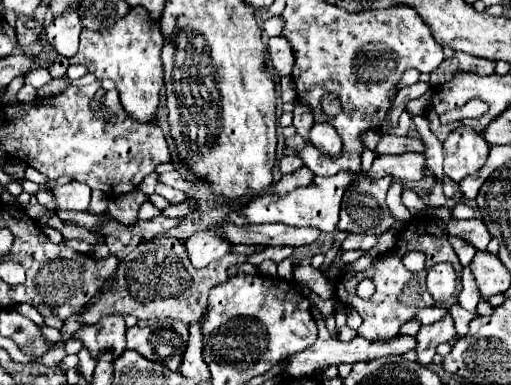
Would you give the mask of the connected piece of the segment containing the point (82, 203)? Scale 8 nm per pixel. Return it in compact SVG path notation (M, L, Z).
M80 182L56 184L52 196L60 210L86 210L90 204L90 190Z

